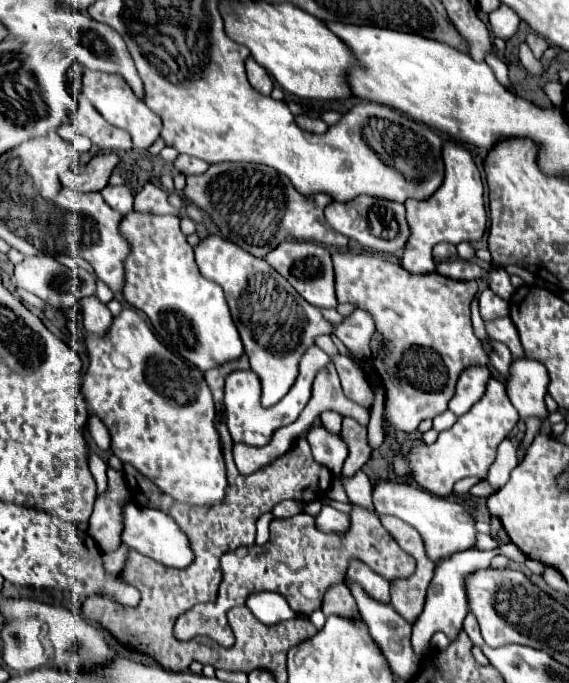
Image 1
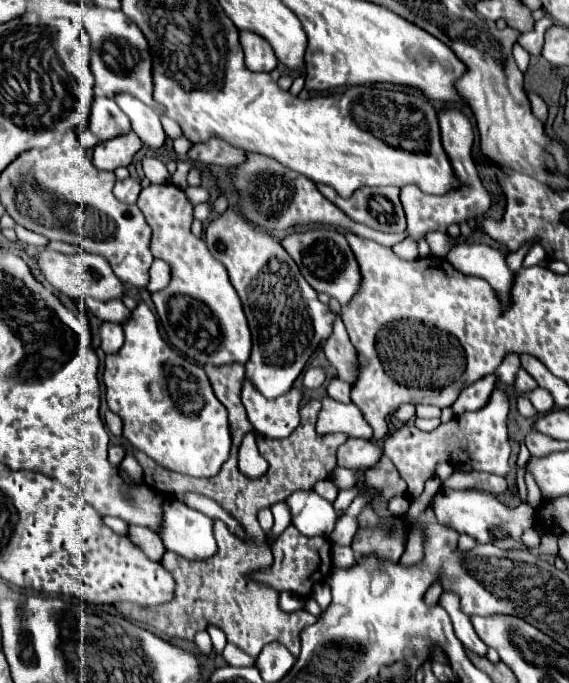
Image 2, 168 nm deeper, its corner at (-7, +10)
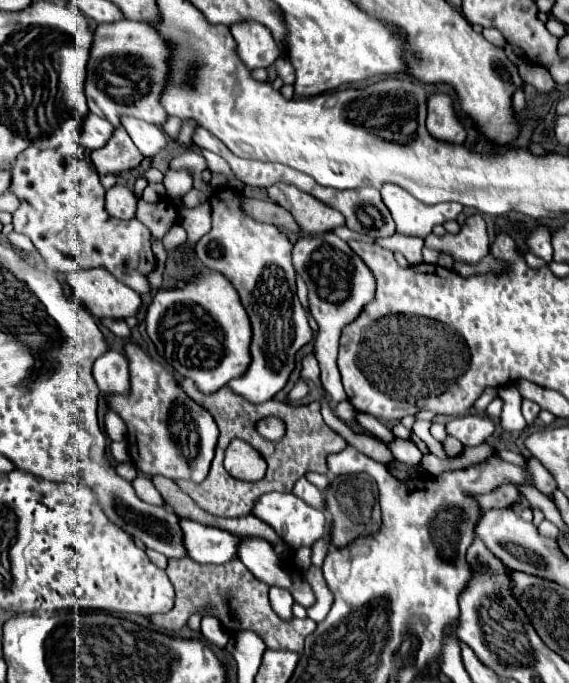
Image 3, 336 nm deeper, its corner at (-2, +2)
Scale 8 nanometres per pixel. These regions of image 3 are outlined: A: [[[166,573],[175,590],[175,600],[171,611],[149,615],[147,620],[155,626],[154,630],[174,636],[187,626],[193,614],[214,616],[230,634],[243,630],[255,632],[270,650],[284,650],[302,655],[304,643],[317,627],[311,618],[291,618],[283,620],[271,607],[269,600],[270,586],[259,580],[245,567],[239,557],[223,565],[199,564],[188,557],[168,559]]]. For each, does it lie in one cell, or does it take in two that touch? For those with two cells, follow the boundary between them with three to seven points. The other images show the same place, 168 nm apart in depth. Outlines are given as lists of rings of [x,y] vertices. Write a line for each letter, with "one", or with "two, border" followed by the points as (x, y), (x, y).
A: one

